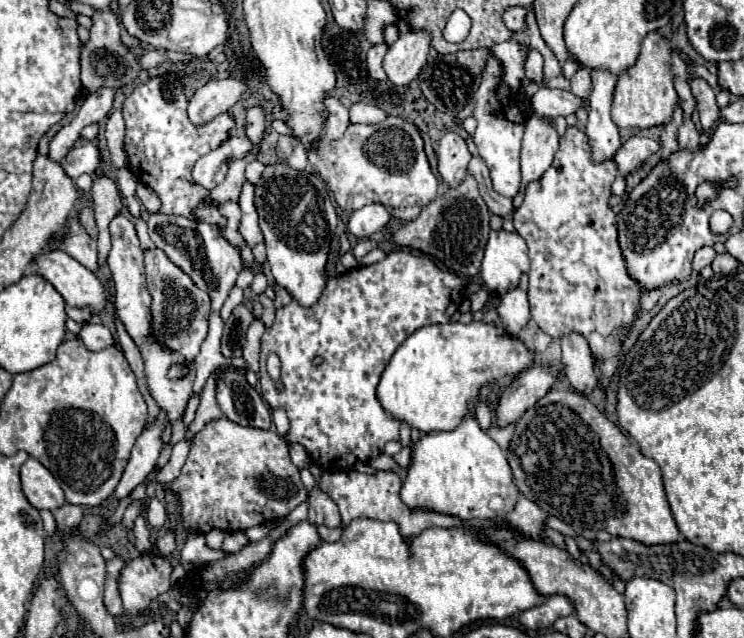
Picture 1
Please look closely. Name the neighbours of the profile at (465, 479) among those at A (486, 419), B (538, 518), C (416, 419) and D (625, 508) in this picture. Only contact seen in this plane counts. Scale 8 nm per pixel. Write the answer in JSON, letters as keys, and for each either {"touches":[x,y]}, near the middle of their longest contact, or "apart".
{"A":{"touches":[477,422]},"B":{"touches":[513,508]},"C":{"touches":[449,430]},"D":{"touches":[511,473]}}

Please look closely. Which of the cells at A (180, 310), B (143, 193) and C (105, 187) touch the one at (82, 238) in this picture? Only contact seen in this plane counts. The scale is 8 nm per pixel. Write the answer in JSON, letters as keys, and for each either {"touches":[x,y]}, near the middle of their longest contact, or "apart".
{"A":"apart","B":"apart","C":{"touches":[97,253]}}

